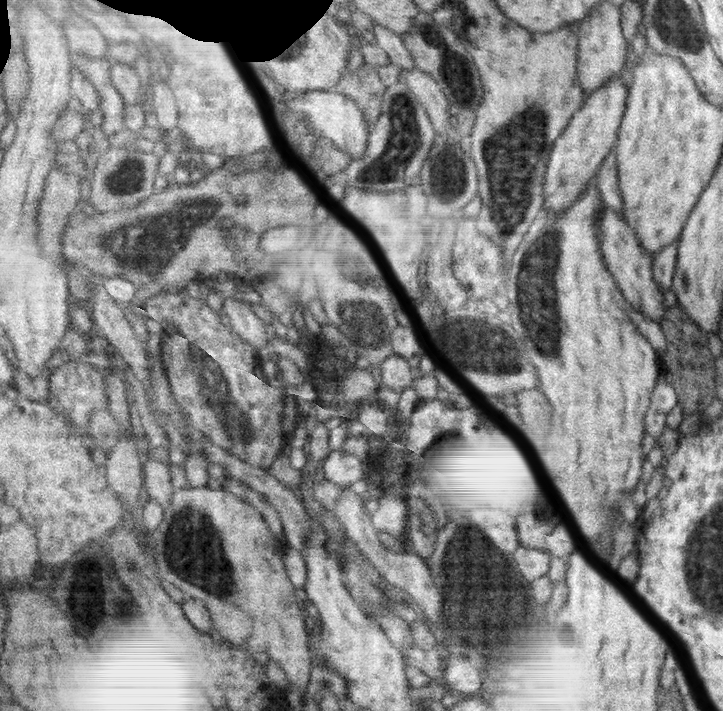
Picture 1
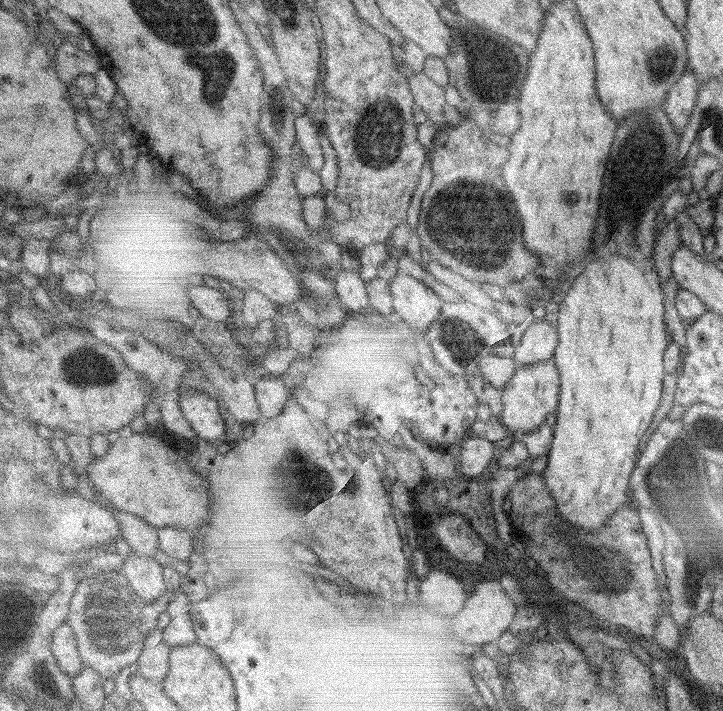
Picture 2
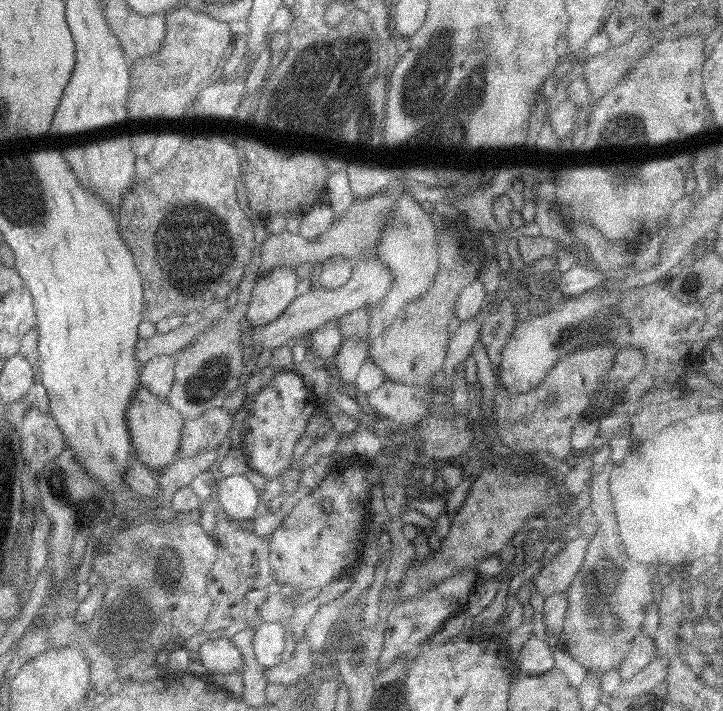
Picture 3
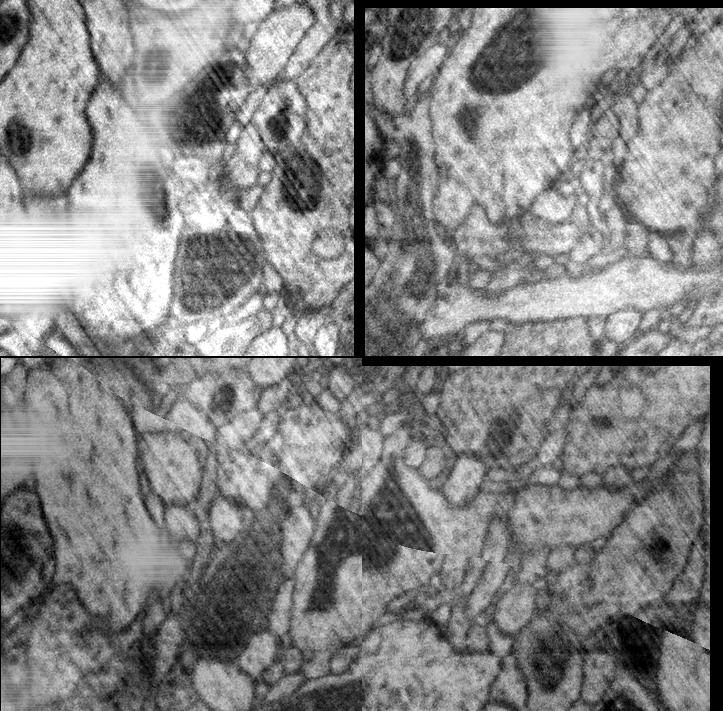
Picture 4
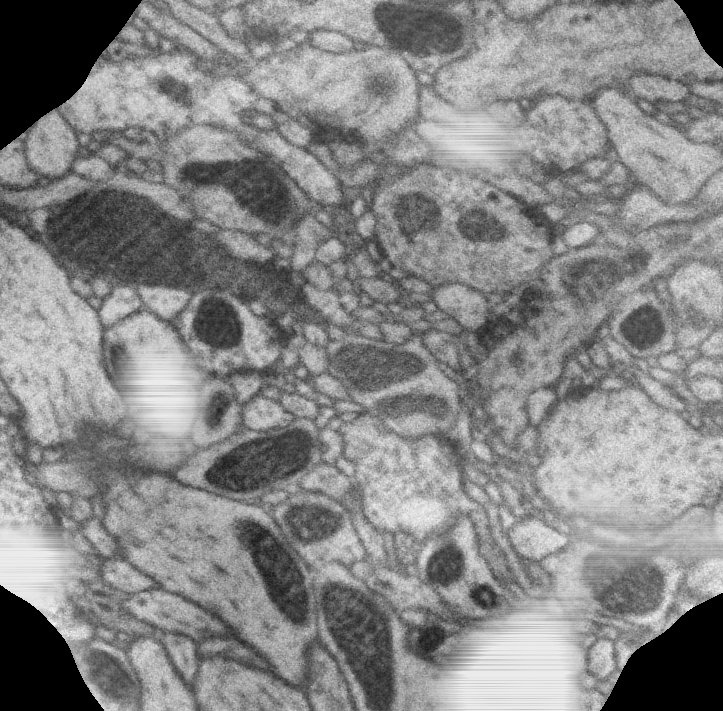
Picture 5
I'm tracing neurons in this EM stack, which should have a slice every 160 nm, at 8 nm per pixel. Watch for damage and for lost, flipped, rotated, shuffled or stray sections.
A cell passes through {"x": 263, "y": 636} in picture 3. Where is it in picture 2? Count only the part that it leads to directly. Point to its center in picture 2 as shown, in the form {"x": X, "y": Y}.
{"x": 439, "y": 591}

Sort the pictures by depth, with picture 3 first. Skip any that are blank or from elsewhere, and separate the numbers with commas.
3, 2, 4, 5, 1

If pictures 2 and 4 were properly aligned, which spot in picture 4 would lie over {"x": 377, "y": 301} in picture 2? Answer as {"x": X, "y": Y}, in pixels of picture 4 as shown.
{"x": 308, "y": 342}

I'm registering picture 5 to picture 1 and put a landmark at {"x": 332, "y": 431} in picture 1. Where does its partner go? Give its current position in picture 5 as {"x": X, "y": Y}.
{"x": 352, "y": 263}

